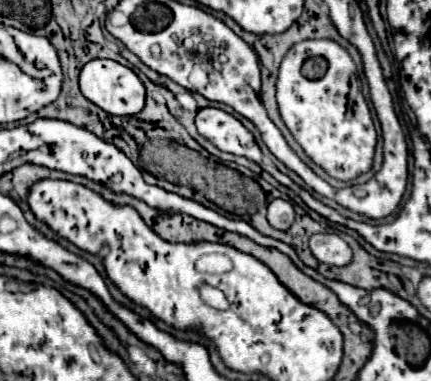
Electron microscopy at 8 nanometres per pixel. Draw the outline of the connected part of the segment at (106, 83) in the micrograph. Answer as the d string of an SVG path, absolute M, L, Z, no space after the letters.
M113 60L87 62L83 70L80 70L79 87L85 98L89 98L93 104L97 104L99 108L113 116L131 116L137 114L135 110L143 110L145 106L145 86L137 78L137 74L131 68L121 66L119 62Z

